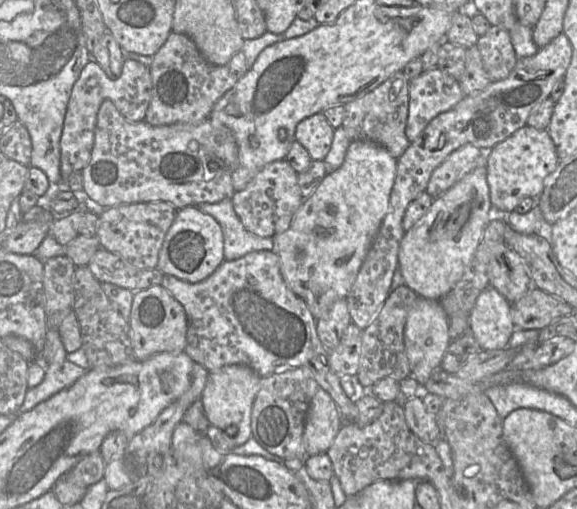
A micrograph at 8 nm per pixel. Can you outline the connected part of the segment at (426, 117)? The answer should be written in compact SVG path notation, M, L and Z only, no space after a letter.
M439 68L422 72L410 80L405 128L410 143L434 117L453 108L464 96L459 81Z

